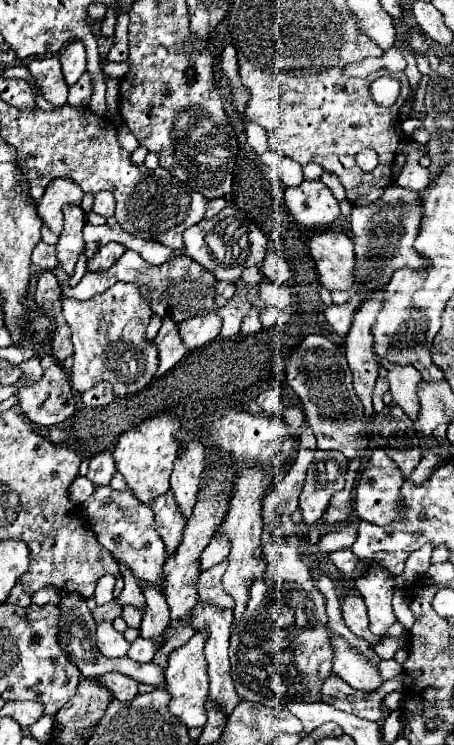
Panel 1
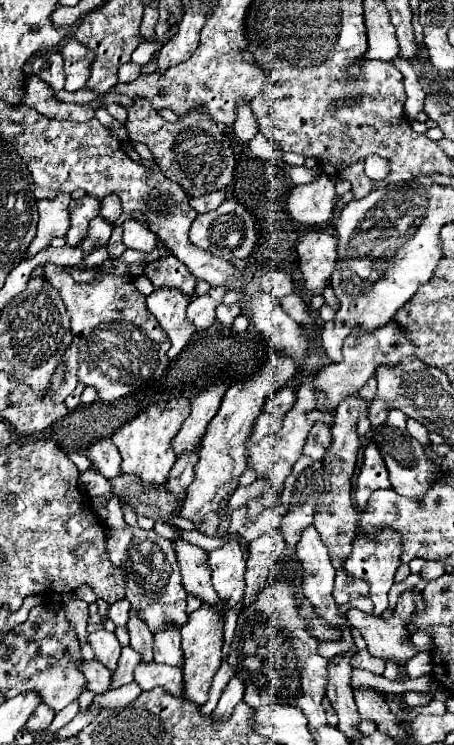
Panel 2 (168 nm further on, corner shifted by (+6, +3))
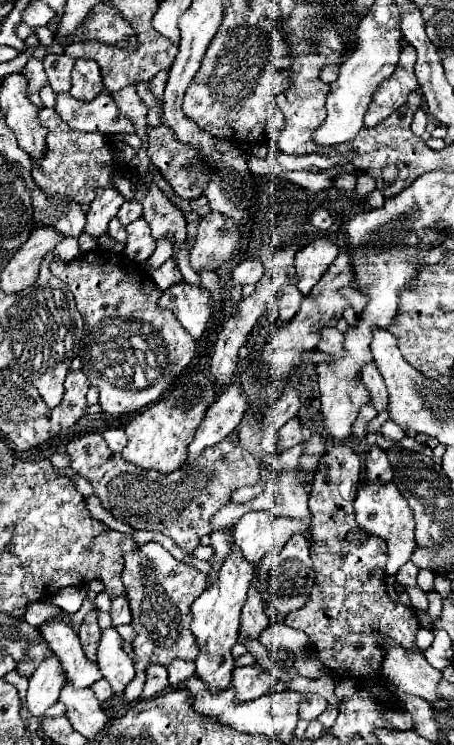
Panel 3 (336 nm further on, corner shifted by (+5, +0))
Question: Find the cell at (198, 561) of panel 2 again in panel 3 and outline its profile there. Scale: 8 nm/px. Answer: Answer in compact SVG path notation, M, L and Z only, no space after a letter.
M92 433L68 443L66 453L72 459L72 469L86 477L94 487L94 495L102 501L118 521L132 529L158 531L170 537L180 549L192 553L202 535L212 533L212 515L230 501L234 489L254 485L258 481L258 461L230 437L208 447L192 467L180 467L170 475L150 469L130 467L122 455L110 455L102 435Z

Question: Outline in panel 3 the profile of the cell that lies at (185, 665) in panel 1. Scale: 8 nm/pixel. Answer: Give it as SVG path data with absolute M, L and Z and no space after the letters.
M232 547L232 553L224 559L218 571L218 581L192 603L192 615L194 615L192 633L200 649L200 655L196 657L196 675L206 683L210 693L224 691L230 685L230 675L234 669L234 657L230 649L238 641L240 609L246 603L246 591L252 579L254 579L254 565L244 563L242 553L236 547Z

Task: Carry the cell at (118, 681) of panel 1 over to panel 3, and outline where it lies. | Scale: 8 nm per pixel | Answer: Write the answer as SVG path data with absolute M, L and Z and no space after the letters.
M48 621L40 629L50 649L60 659L68 679L76 687L90 687L102 679L102 671L84 655L78 635L70 631L70 627L64 621Z

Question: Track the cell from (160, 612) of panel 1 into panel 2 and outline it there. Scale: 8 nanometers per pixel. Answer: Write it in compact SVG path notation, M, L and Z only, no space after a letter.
M163 626L155 634L155 646L153 646L155 662L159 664L169 664L169 666L181 666L183 652L181 652L181 634L177 626Z

